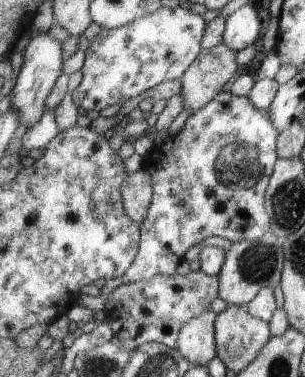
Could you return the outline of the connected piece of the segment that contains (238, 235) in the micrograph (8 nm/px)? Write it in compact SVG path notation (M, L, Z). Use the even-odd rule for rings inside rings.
M228 89L220 93L210 104L201 108L198 112L191 114L186 121L185 128L182 129L182 132L174 138L174 150L172 150L172 156L164 157L159 162L152 162L152 151L149 154L144 156L142 163L142 168L148 171L151 174L153 180L153 201L148 209L147 219L143 222L141 226L141 243L139 246L139 254L132 266L122 275L113 279L110 279L106 282L103 288L100 290L100 296L92 298L92 296L80 296L79 300L82 300L84 306L88 308L97 310L106 311L106 302L109 300L109 296L112 294L112 291L115 291L116 288L122 287L126 283L135 283L136 281L149 281L151 278L159 274L173 275L176 274L176 268L180 266L180 262L184 260L184 253L188 252L192 246L196 244L202 244L208 236L217 236L222 239L226 239L232 243L239 243L242 241L260 241L264 239L264 236L271 232L271 216L267 211L267 188L271 180L271 176L275 171L275 166L277 160L279 159L277 144L279 143L279 130L275 128L275 124L271 121L271 116L267 111L260 110L256 108L255 104L252 104L252 101L248 97L239 97L234 93L230 92ZM170 168L180 168L180 174L184 172L184 178L182 178L182 190L168 190L164 192L164 174L165 169L170 170Z

